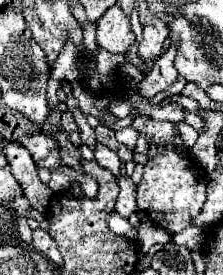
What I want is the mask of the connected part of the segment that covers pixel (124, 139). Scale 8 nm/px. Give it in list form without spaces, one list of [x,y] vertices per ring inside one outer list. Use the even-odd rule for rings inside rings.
[[[133,126],[121,128],[119,132],[115,132],[115,136],[117,136],[117,142],[125,144],[129,150],[135,150],[135,144],[137,144],[137,140],[139,140],[139,132],[137,132]]]

